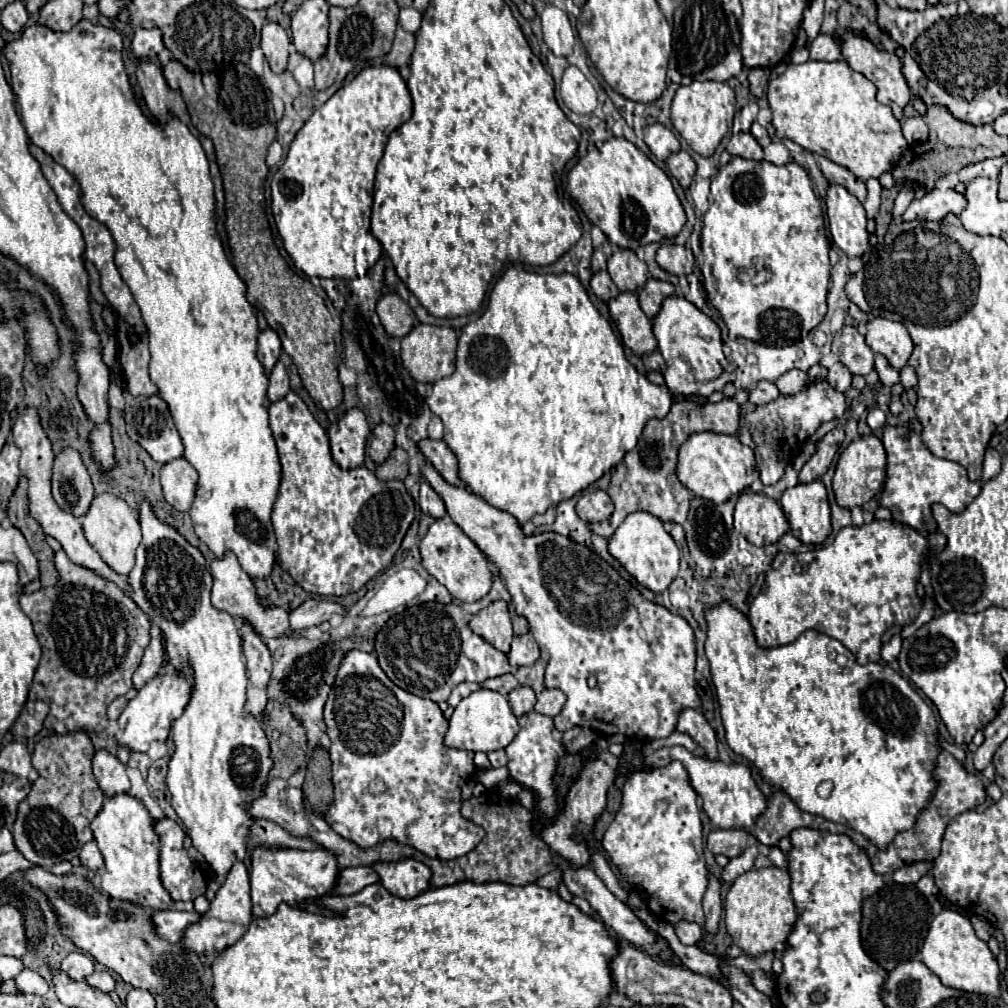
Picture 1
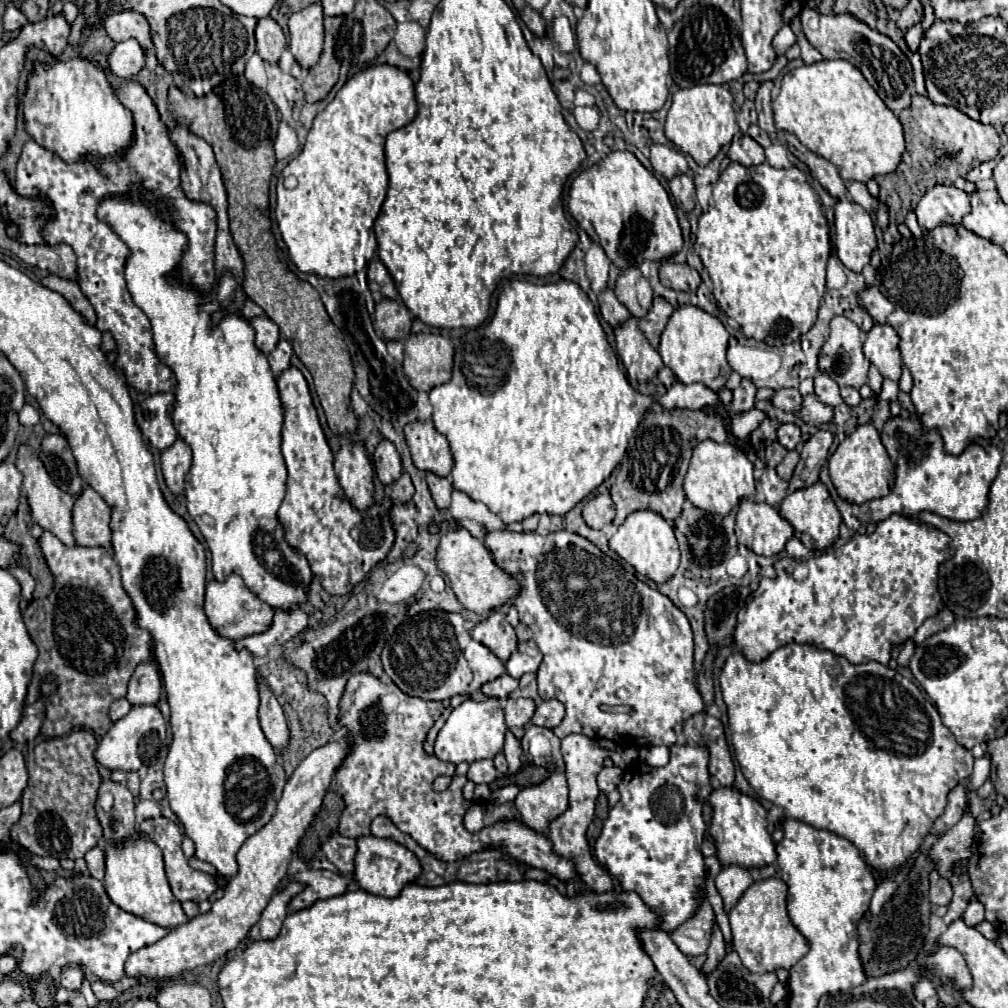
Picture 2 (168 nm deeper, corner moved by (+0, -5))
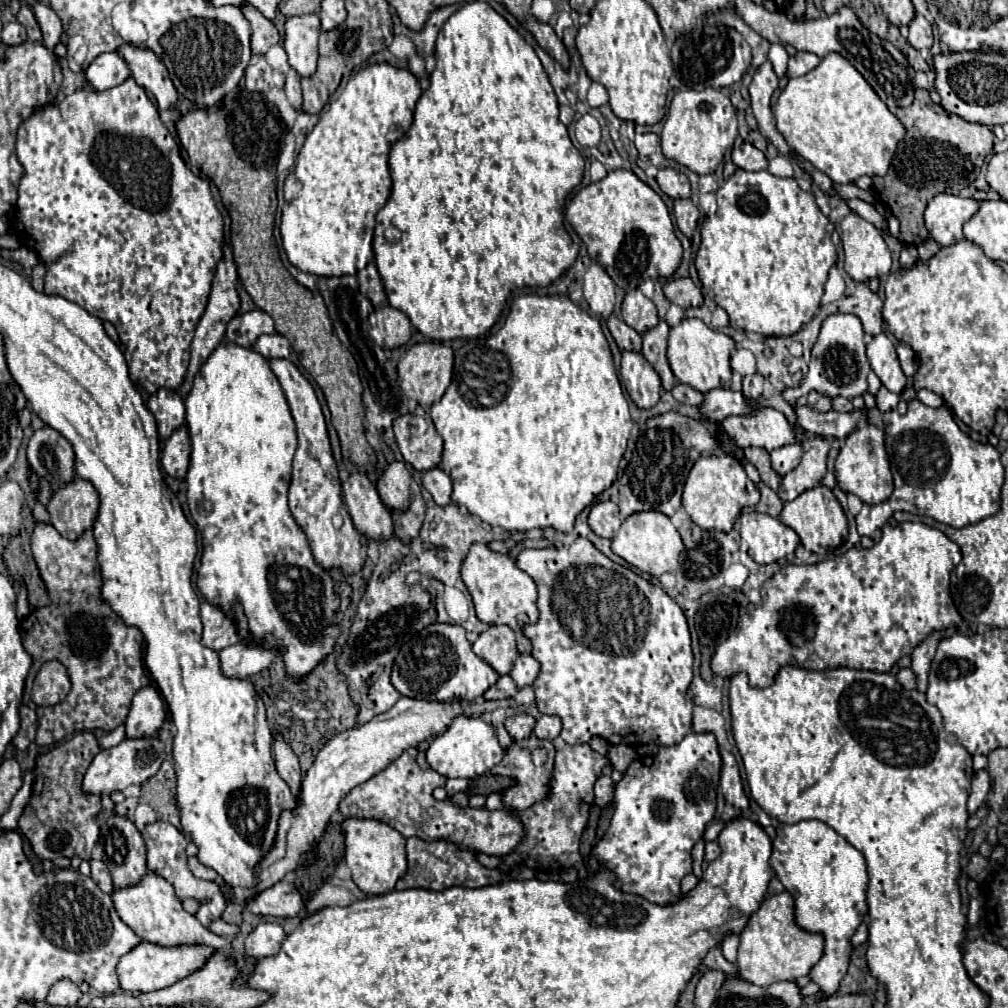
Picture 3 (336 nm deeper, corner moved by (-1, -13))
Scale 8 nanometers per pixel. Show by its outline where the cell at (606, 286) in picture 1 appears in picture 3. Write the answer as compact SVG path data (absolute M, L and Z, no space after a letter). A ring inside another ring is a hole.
M611 314L607 318L607 328L613 336L613 340L617 342L617 346L621 350L641 350L641 334L635 332L631 326L627 326L621 318L617 318L615 314Z

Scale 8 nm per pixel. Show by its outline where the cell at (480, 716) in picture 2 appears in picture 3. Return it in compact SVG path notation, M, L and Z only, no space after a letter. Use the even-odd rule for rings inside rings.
M455 716L449 728L439 734L427 750L429 766L447 778L477 778L501 762L505 750L499 746L497 732L493 724L481 720L479 716Z

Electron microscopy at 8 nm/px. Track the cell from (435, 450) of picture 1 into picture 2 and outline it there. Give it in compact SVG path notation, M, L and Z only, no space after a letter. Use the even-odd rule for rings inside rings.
M416 420L412 424L406 424L404 436L416 468L430 470L438 476L450 474L454 460L448 440L440 432L436 432L432 420Z

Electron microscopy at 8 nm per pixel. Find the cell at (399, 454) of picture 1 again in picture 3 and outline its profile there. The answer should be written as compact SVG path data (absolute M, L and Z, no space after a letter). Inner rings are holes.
M413 496L407 510L391 510L395 522L395 536L399 540L413 540L419 536L421 522L425 518L425 504L421 496Z

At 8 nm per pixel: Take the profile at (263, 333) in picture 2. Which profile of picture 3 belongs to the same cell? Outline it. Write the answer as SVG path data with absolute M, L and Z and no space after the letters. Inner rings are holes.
M253 310L253 312L237 314L229 322L225 340L235 342L243 348L253 348L253 344L257 342L257 338L261 334L273 334L273 332L275 332L273 318L269 314L265 314L263 310Z

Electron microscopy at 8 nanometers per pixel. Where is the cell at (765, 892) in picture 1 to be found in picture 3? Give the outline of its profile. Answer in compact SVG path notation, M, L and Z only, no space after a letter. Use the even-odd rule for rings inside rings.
M789 892L765 898L759 910L749 916L747 926L739 934L739 940L739 976L757 986L769 986L779 980L807 976L823 956L823 938L819 934L809 934L795 924L793 896Z

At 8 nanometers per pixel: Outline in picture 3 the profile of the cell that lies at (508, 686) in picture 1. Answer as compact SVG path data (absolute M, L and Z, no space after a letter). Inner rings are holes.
M499 676L499 680L483 694L485 700L505 700L505 698L513 698L517 692L517 686L513 684L511 676Z

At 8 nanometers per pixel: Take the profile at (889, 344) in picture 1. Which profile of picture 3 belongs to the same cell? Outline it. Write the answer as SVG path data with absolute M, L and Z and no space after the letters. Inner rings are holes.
M881 332L867 344L867 358L871 362L873 372L879 376L879 380L887 390L895 394L903 392L907 378L899 366L895 344L889 340L887 334Z

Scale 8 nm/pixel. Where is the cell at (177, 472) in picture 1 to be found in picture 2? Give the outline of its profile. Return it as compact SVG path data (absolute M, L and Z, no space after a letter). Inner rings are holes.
M178 438L170 448L162 452L162 474L174 494L180 494L184 490L184 476L190 470L190 464L192 452L182 438Z

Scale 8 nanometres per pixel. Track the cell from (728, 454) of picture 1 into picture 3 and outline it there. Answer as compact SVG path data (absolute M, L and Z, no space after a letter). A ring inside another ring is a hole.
M701 456L695 460L685 488L683 488L683 508L695 524L705 530L729 532L737 514L745 506L755 506L759 502L757 486L747 478L743 466L733 456Z

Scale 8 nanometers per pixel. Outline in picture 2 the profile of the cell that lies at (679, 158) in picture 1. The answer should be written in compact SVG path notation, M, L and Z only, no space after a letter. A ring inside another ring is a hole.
M680 174L680 176L672 178L668 186L670 186L670 192L672 192L676 204L682 210L686 210L686 214L692 212L694 210L694 182L692 182L692 178L686 174Z

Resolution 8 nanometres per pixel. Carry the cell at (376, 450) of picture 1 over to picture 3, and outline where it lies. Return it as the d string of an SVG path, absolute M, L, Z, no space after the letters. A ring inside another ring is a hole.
M391 462L377 480L377 490L387 508L409 506L409 482L411 474L403 462Z

